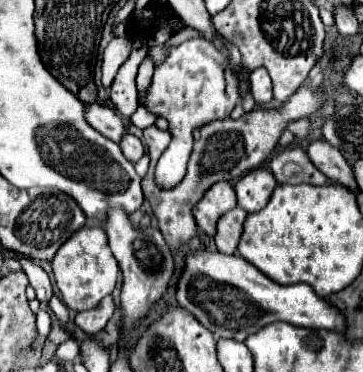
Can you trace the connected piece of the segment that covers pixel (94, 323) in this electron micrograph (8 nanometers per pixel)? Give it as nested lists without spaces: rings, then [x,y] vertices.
[[[106,296],[94,310],[86,310],[86,312],[76,314],[74,322],[88,336],[96,336],[106,326],[106,322],[112,318],[112,314],[114,314],[114,302],[112,302],[112,296]]]

